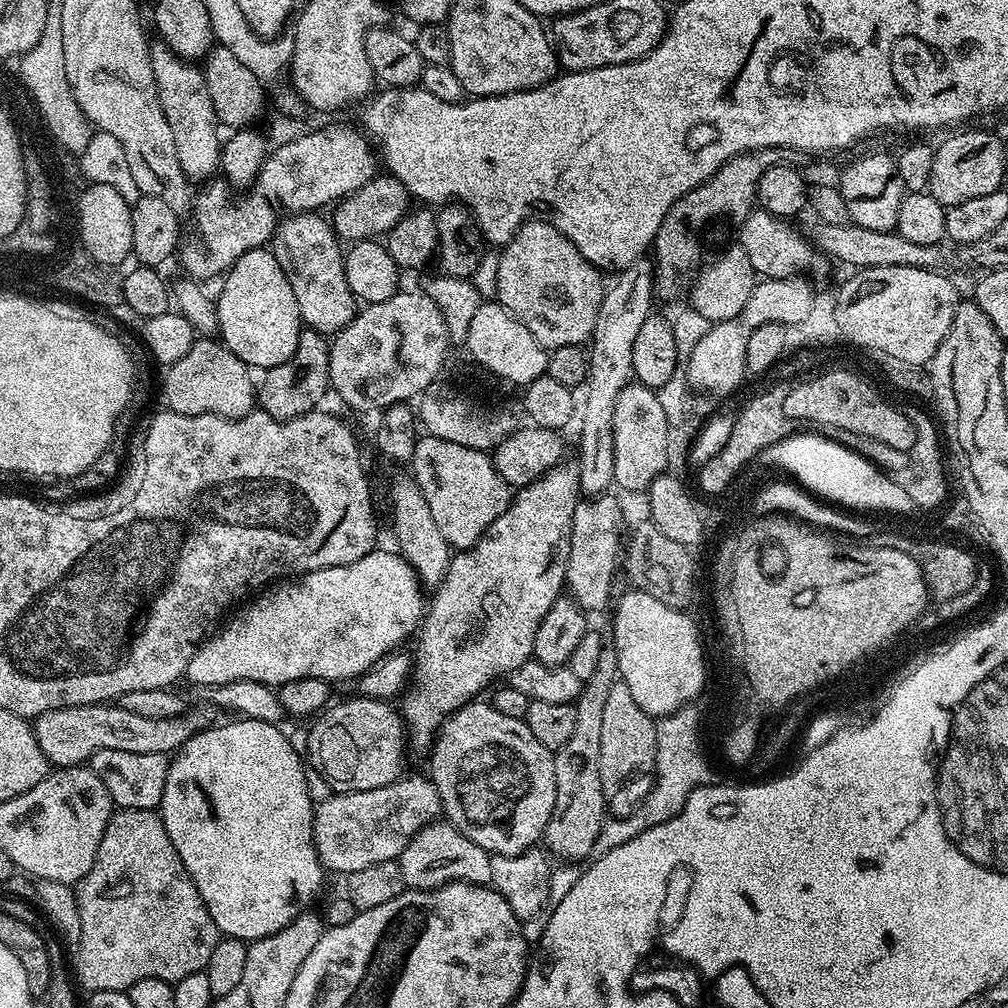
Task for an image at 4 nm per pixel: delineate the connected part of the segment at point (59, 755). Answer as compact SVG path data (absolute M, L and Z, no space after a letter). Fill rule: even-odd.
M105 702L102 704L87 704L73 708L50 710L46 714L35 717L34 727L38 746L42 746L42 754L46 754L49 765L56 768L74 768L91 761L98 750L126 750L130 754L174 754L188 741L191 736L202 730L213 727L221 719L221 709L211 702L199 702L189 707L180 716L174 718L142 718L142 714L121 708L119 703Z

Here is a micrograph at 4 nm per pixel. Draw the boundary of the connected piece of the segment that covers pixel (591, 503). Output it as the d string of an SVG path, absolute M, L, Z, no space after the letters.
M612 494L581 499L574 510L564 583L571 599L586 614L602 611L612 594L612 579L616 576L616 568L618 572L618 561L622 556L620 523L623 520L620 504Z

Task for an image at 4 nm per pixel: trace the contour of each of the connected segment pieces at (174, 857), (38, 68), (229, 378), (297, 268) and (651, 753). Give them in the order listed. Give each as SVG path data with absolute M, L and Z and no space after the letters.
M150 808L113 811L102 842L98 842L94 866L90 866L74 891L82 922L82 934L74 946L74 980L88 994L102 990L127 992L141 978L162 978L175 984L186 974L205 971L214 946L222 939L214 918L210 918L210 910L206 910L206 902L202 902L202 894L198 894L198 886L194 886L182 858L178 858L178 850L174 850L174 842L170 842L170 834L166 834L159 811Z
M45 36L32 47L18 62L21 70L23 82L28 82L32 88L32 98L39 107L44 110L52 130L58 134L62 142L72 148L85 148L86 142L92 133L92 126L89 121L80 118L80 108L73 97L69 84L66 80L66 71L64 69L64 50L59 41L51 36Z
M197 338L178 362L167 365L164 400L167 411L178 414L214 414L227 420L242 418L257 403L253 373L228 347L216 338Z
M298 212L285 217L272 233L270 250L274 258L278 258L278 266L282 266L282 274L286 274L290 290L294 290L301 321L313 332L341 332L358 311L358 301L350 286L346 286L341 241L331 223L316 212Z
M617 682L606 698L606 707L602 709L602 754L598 757L598 774L602 774L602 786L612 790L619 784L627 782L631 776L644 772L656 763L656 725L657 721L638 702L634 702L634 694L630 694L623 682Z

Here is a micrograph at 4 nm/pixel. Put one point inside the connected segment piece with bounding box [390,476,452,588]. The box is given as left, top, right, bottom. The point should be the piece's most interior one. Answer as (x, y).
(419, 542)

